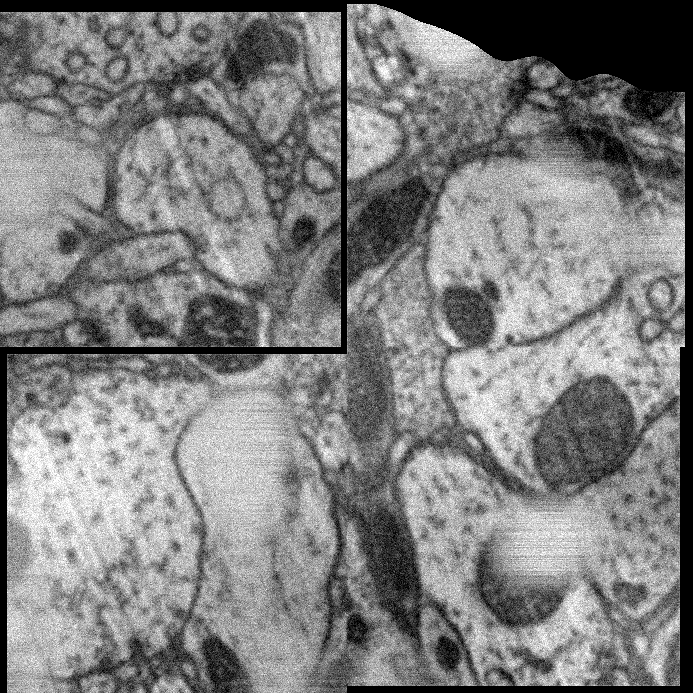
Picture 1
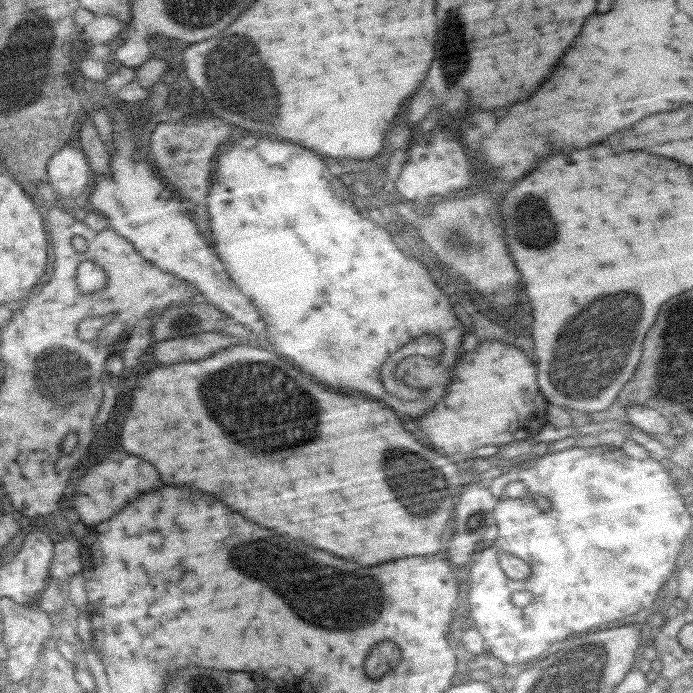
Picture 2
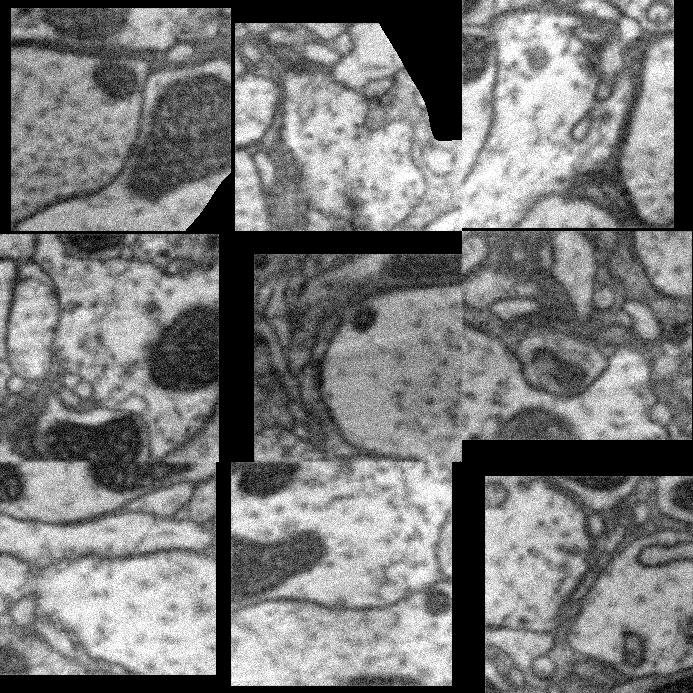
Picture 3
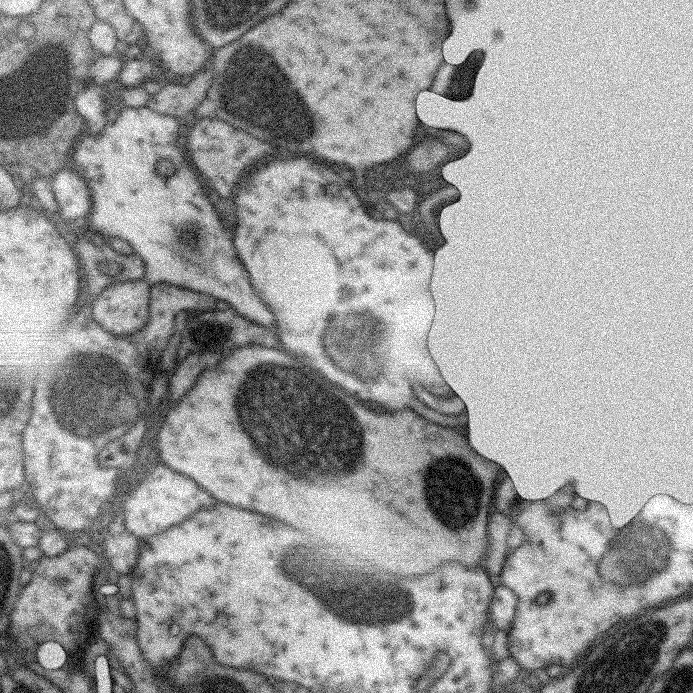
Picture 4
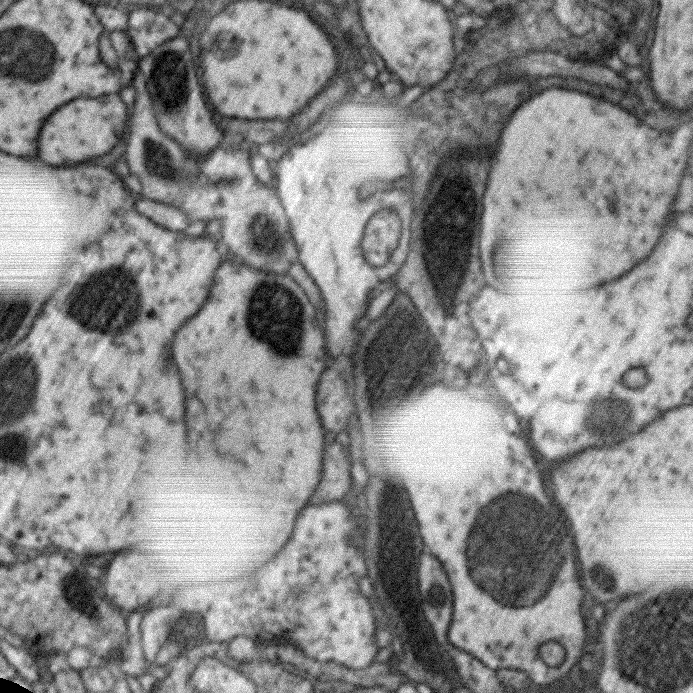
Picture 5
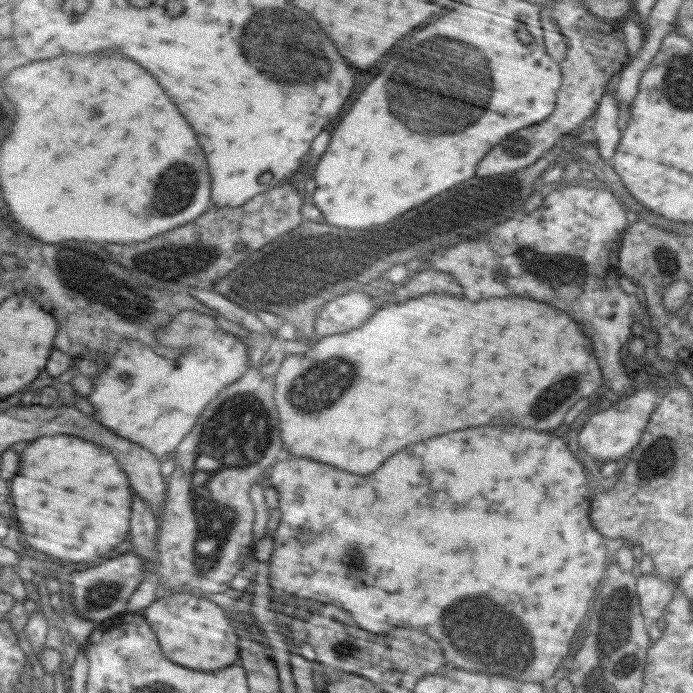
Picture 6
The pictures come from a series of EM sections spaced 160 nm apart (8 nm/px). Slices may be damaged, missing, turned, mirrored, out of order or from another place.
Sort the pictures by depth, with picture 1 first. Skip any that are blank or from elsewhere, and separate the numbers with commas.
1, 6, 5, 3, 2, 4

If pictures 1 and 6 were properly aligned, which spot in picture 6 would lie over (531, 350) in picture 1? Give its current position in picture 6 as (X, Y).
(219, 110)

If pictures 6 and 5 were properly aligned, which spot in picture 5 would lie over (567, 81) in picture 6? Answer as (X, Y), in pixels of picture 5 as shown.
(475, 676)

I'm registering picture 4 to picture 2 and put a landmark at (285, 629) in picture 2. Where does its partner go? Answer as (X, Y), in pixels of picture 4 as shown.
(323, 633)

